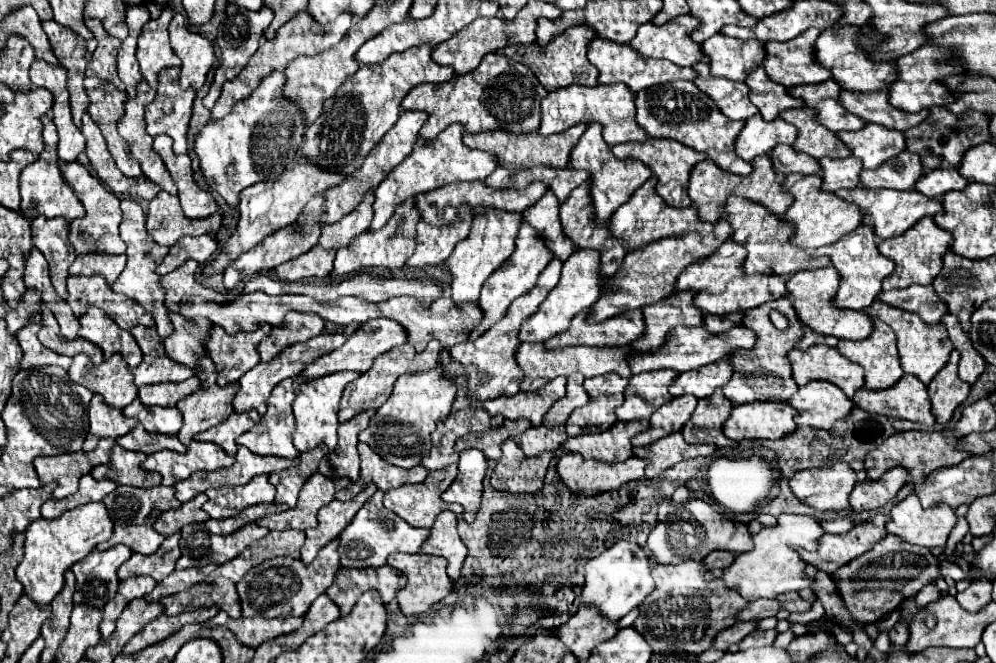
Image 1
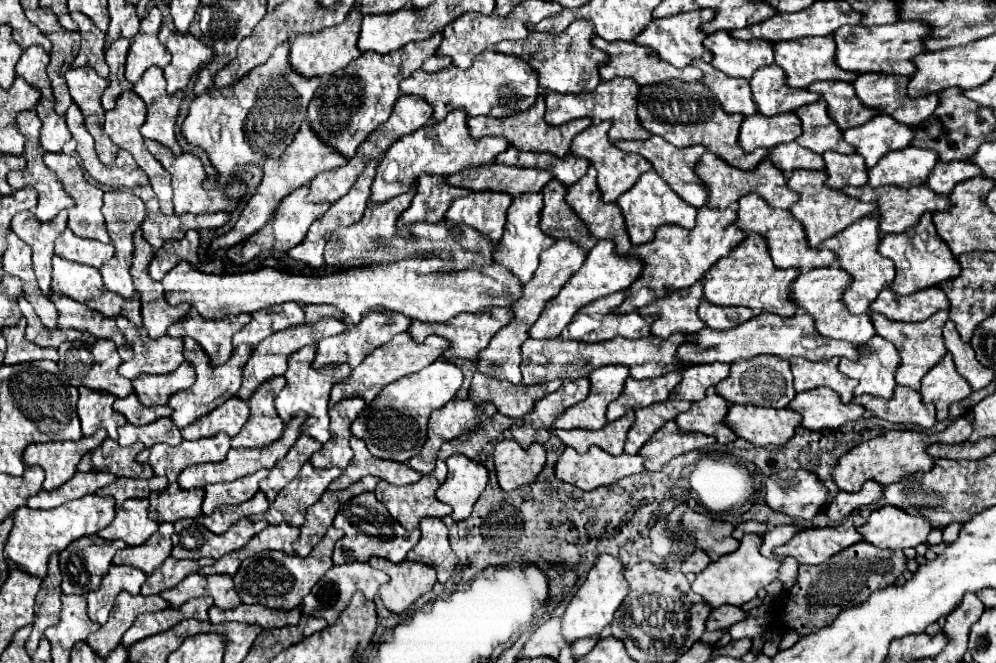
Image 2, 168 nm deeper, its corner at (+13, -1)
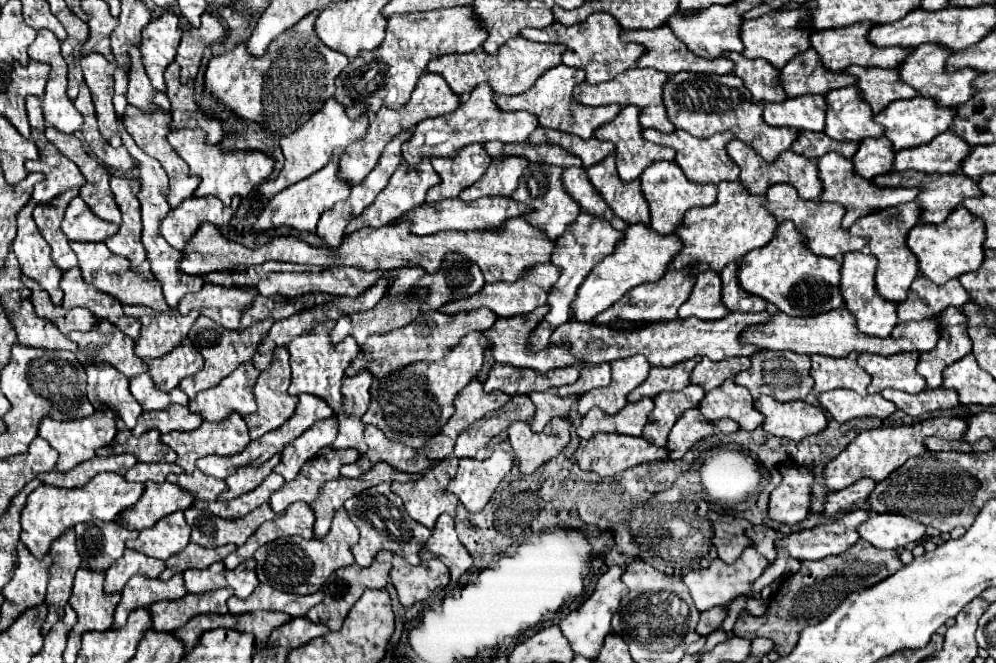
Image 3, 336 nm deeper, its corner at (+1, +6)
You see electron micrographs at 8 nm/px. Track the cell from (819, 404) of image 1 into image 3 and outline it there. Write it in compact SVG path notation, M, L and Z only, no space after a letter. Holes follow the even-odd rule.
M836 389L828 393L820 393L818 401L824 407L824 411L828 411L828 415L834 417L838 423L844 423L856 417L886 419L896 411L896 407L884 397L880 397L878 393L862 397L858 393L852 393L850 389Z

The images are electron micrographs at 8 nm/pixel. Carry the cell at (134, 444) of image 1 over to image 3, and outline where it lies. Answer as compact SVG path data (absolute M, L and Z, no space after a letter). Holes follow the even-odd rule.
M170 405L168 409L162 411L150 411L150 413L142 413L138 417L138 425L134 427L134 435L140 437L144 431L150 429L158 429L160 433L168 433L168 431L194 431L194 427L198 427L202 423L200 415L190 413L188 407L180 407L180 405Z

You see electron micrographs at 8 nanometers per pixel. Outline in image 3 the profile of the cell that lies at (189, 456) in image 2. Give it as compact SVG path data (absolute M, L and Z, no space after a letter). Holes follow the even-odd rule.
M232 415L228 417L226 421L220 421L220 423L208 423L204 421L198 429L190 431L190 433L180 433L180 431L172 431L172 433L166 433L160 437L160 441L164 445L168 445L172 451L176 451L178 459L176 463L184 469L184 473L192 473L196 469L196 459L204 457L204 455L234 455L234 453L240 453L248 443L250 443L250 437L248 437L248 427L244 425L244 419L240 415Z

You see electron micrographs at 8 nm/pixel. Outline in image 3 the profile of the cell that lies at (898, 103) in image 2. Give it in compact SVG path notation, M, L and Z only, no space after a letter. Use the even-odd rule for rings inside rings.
M918 45L916 49L910 49L908 57L898 65L900 79L906 85L914 87L920 97L930 97L940 107L960 105L962 101L968 101L972 97L972 85L970 83L974 81L978 71L962 69L962 71L956 71L956 73L946 73L944 65L946 65L948 57L950 57L950 53L946 53L946 49L940 49L940 45Z

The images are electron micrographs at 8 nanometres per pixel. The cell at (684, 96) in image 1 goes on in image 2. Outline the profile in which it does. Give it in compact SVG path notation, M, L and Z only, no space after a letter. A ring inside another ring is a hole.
M670 80L644 86L638 98L638 118L650 134L662 136L666 142L674 146L704 144L710 152L718 154L728 164L740 170L752 170L758 166L762 158L768 156L766 148L758 148L756 152L744 152L740 148L738 134L744 118L740 114L726 114L716 96L708 88L704 88L702 82L688 84L682 80Z

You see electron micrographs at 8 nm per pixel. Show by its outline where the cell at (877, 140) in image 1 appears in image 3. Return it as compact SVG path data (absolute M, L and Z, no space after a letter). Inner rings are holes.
M914 97L914 99L894 101L882 113L874 115L874 121L884 127L884 137L888 137L888 141L892 143L892 149L896 153L900 149L924 145L924 143L932 141L936 135L944 133L952 123L952 117L954 117L952 111L954 111L954 107L944 109L944 107L938 107L934 101L930 101L926 97Z

